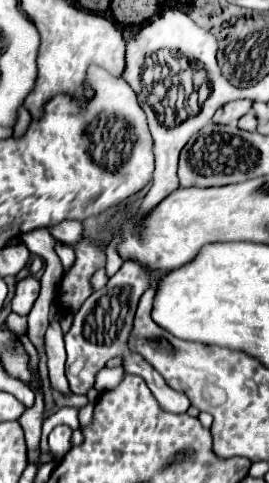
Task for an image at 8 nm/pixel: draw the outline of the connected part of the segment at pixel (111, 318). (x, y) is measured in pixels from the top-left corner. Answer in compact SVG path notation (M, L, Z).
M125 261L123 267L109 279L109 283L103 289L93 291L89 299L81 305L81 309L73 317L69 333L65 333L65 349L67 349L65 373L73 393L85 395L95 385L95 375L105 367L105 363L111 357L127 355L131 321L135 317L139 297L149 289L149 285L151 273L147 273L147 269L139 265L139 261Z

